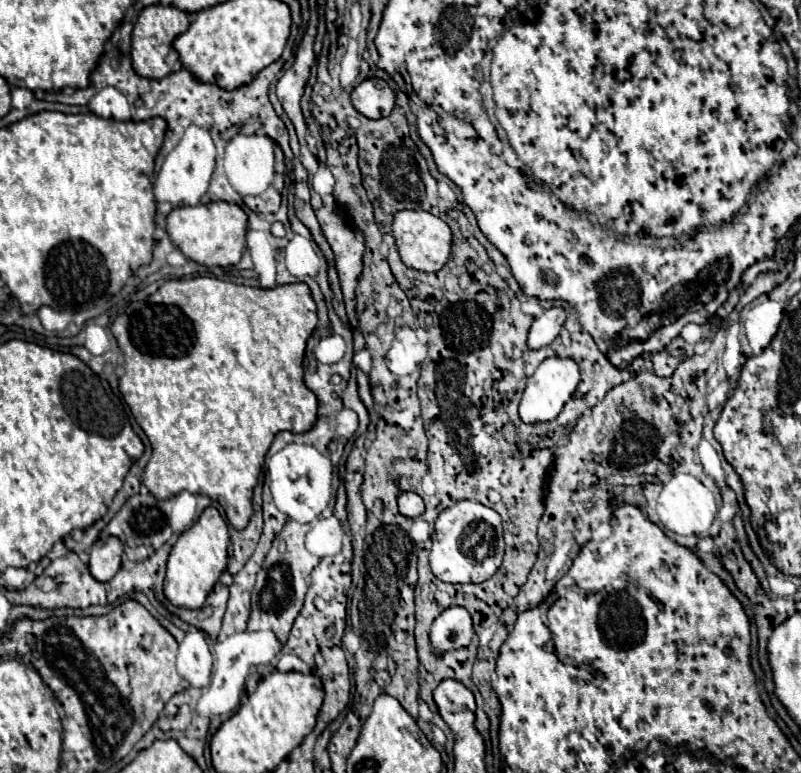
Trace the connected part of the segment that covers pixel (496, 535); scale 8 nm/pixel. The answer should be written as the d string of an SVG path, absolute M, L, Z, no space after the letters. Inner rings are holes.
M458 501L456 505L444 509L436 519L436 531L432 535L430 567L432 573L446 583L482 583L490 579L504 557L504 537L500 515L478 503L478 501Z

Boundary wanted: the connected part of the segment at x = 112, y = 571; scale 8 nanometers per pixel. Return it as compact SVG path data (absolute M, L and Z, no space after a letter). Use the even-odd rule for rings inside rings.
M108 535L100 537L90 549L88 569L90 569L92 577L102 583L112 579L120 569L122 555L124 555L122 543L116 537L108 537Z

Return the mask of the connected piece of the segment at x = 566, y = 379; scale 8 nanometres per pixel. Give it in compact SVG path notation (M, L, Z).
M560 357L544 359L538 365L536 373L528 379L528 385L522 393L522 401L520 401L520 407L518 407L520 419L524 423L544 423L544 421L556 419L558 413L562 411L562 407L566 405L566 401L576 391L578 381L580 381L580 371L578 371L578 365L572 359L560 359Z

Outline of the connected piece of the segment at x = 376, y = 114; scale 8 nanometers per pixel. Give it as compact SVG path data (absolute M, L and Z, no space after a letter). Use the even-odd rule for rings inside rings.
M372 77L364 79L350 95L352 105L368 119L388 117L394 109L394 91L388 87L384 79Z

